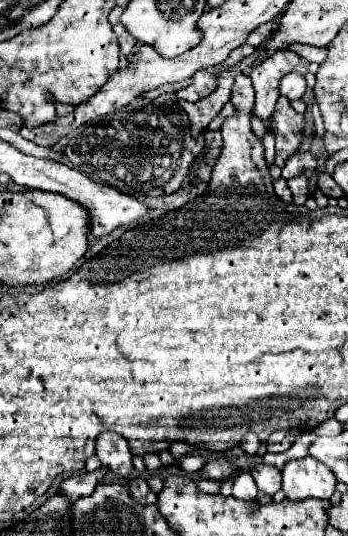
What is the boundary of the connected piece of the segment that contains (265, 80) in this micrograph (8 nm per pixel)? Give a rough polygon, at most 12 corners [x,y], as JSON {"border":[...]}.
{"border":[[283,48],[253,68],[255,116],[267,120],[279,98],[279,80],[299,64]]}

